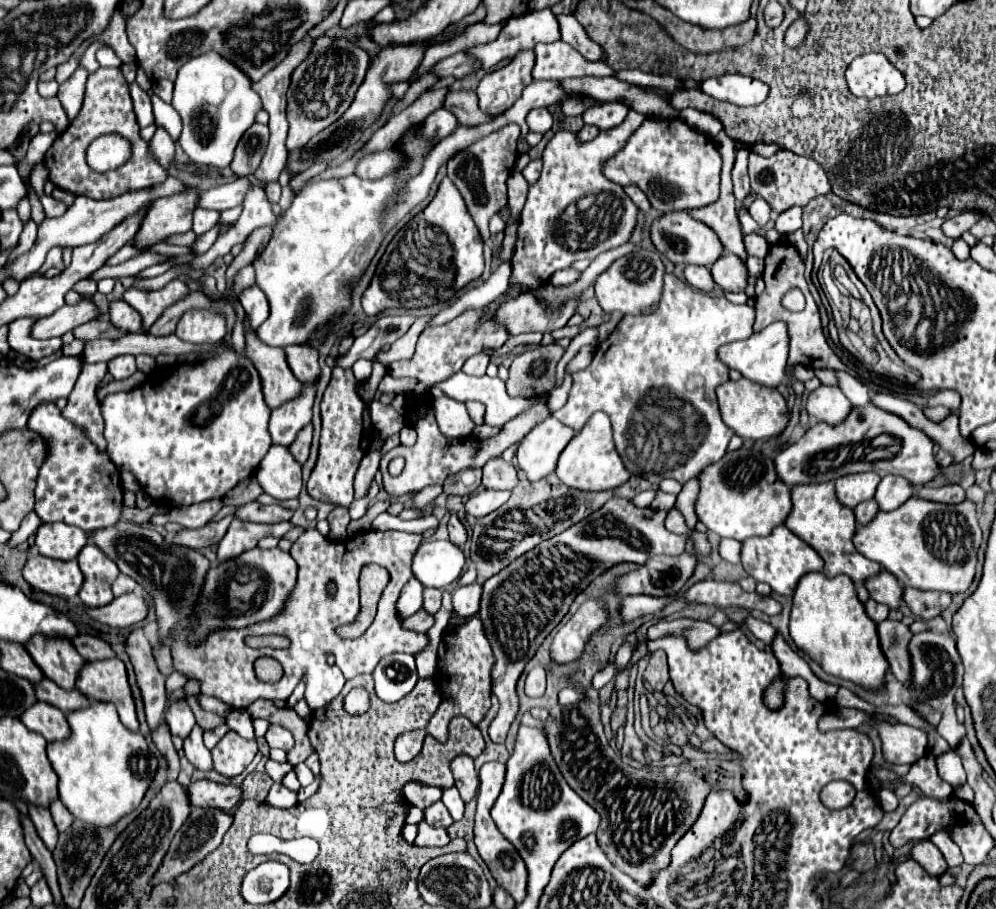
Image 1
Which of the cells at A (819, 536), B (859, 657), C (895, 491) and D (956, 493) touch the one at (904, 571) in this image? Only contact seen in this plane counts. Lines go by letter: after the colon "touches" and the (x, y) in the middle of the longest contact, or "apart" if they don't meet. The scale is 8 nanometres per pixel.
A: touches (861, 553)
B: apart
C: touches (897, 507)
D: touches (939, 501)

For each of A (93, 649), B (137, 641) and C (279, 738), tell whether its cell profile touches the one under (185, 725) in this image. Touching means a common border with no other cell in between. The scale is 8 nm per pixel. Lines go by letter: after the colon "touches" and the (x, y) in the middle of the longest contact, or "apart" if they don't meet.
A: apart
B: touches (163, 711)
C: apart

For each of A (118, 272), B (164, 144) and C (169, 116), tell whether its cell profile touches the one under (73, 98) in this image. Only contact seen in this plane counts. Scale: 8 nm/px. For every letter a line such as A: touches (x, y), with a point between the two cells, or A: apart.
A: apart
B: apart
C: apart

